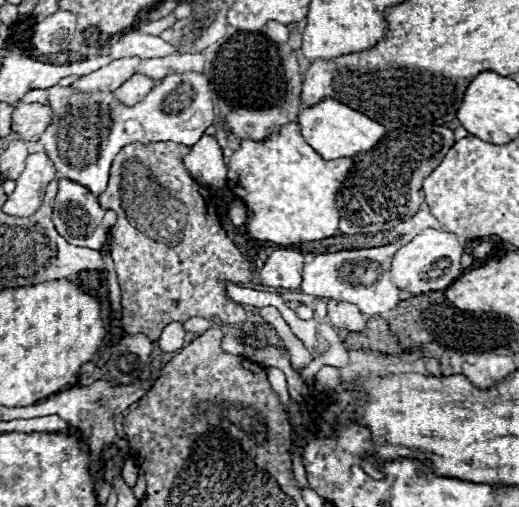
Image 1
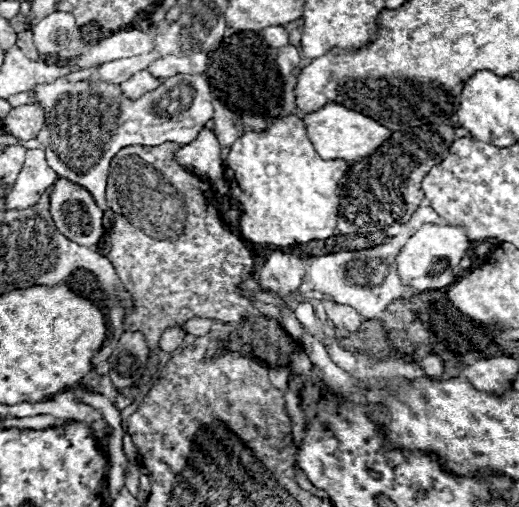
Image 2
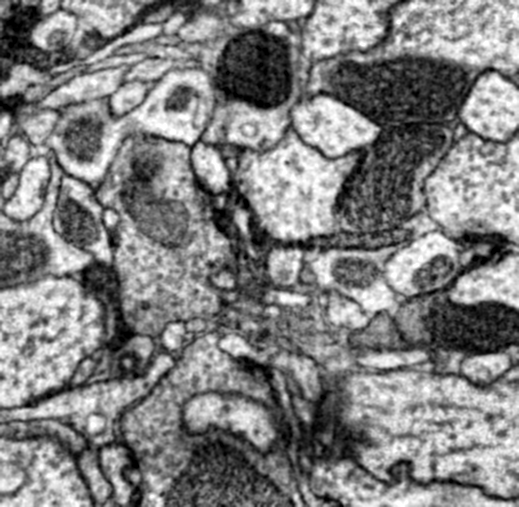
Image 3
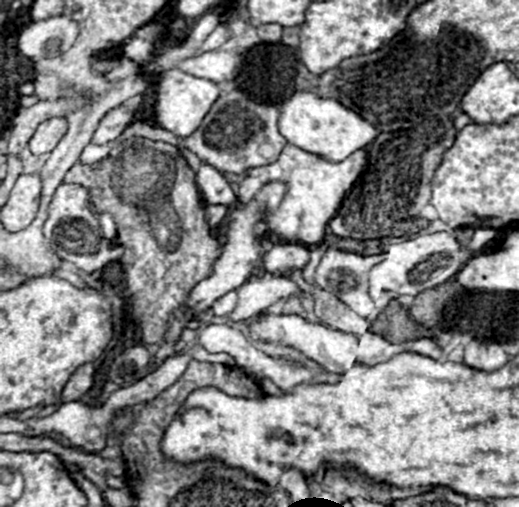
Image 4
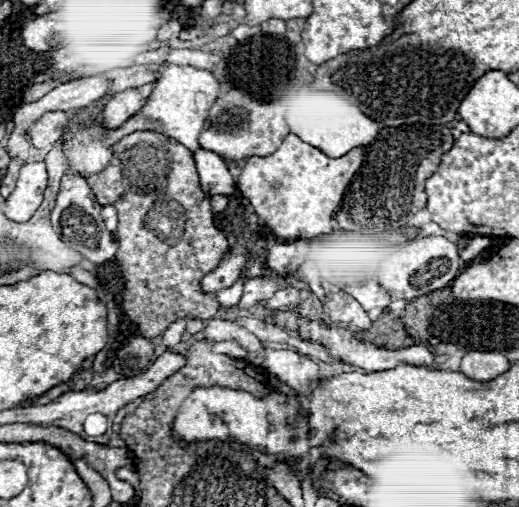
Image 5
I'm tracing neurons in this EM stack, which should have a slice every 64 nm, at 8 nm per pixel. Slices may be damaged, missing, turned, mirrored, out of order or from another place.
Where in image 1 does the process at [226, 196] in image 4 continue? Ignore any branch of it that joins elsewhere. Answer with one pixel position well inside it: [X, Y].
[208, 167]

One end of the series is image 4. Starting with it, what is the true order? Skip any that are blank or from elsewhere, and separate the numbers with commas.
4, 5, 3, 1, 2

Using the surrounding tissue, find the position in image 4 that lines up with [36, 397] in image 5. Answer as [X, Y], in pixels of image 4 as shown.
[33, 405]

